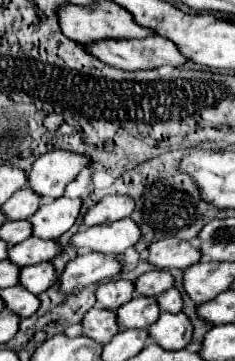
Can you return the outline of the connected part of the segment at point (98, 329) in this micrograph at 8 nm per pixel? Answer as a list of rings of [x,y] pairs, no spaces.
[[[91,308],[83,318],[83,330],[89,338],[107,344],[123,328],[117,324],[117,314],[107,308]]]

